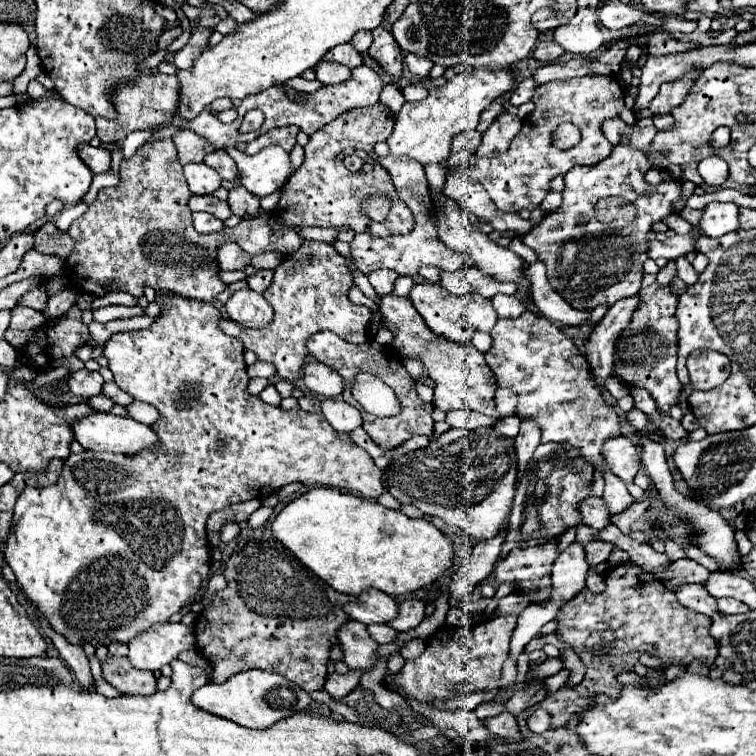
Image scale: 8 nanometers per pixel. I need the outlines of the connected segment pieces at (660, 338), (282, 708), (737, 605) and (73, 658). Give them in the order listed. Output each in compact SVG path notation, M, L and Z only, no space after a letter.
M650 285L640 289L642 303L634 313L630 325L622 331L616 341L614 351L614 375L628 385L644 387L656 399L658 409L664 413L670 411L674 403L678 403L678 391L682 389L676 377L676 351L678 351L678 337L676 329L678 323L674 319L676 301L678 297L670 293L670 287Z
M252 669L252 671L242 671L242 673L232 675L222 685L208 683L208 685L200 687L192 695L192 703L196 707L208 711L208 713L230 719L230 721L234 721L242 727L268 729L270 725L274 725L274 721L286 719L294 713L300 713L300 711L308 709L310 703L312 703L312 697L310 697L310 693L306 693L304 689L294 685L292 681L286 681L286 677L282 677L282 675Z
M730 597L716 599L716 605L718 605L718 611L722 611L724 615L740 615L740 613L748 613L750 611L746 603L730 599Z
M38 615L38 619L40 619L40 627L46 631L46 635L52 639L52 643L56 645L56 649L58 649L58 653L60 653L60 659L64 659L68 665L70 665L70 669L74 671L74 675L76 675L76 679L80 681L80 685L84 687L84 689L94 689L92 687L92 673L90 673L90 665L88 665L88 657L84 655L84 649L82 647L76 647L76 645L70 645L64 637L60 637L56 631L52 633L50 631L50 625Z

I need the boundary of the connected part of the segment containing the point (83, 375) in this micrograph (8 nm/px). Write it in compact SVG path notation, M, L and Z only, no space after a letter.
M80 369L80 371L76 371L76 373L70 377L68 387L70 387L70 391L72 391L76 397L88 401L90 397L102 393L104 379L102 379L100 373L94 373L94 371L88 371L88 369Z

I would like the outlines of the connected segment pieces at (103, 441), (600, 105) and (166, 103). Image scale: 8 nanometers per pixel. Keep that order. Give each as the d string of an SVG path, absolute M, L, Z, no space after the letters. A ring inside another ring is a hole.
M92 413L74 423L74 437L76 441L88 451L108 451L134 457L146 449L156 449L160 445L158 435L144 423L138 423L130 417L116 417L112 413Z
M578 77L570 81L552 81L546 85L538 85L534 89L532 103L534 111L524 117L522 129L514 137L510 149L506 153L498 153L498 157L478 157L474 165L466 169L468 177L478 181L494 201L496 209L518 213L520 209L536 209L550 189L550 179L556 175L566 175L574 165L594 165L608 157L612 145L606 141L602 133L602 121L610 117L620 117L620 111L626 107L624 103L626 89L620 79L614 77ZM572 123L580 129L580 143L570 149L558 149L552 143L552 133L558 125Z
M140 75L134 85L124 85L114 95L114 105L118 111L116 121L108 121L98 117L96 119L96 135L102 139L102 143L118 143L128 137L132 131L140 129L156 129L164 123L172 121L174 115L178 115L178 97L180 97L180 81L172 75Z

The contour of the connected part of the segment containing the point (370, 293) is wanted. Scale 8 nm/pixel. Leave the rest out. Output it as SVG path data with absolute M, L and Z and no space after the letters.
M354 271L354 283L356 283L356 287L370 299L370 301L374 301L376 305L380 303L380 295L374 291L374 287L370 285L370 281L368 281L368 277L364 275L364 273L358 273L358 271Z

